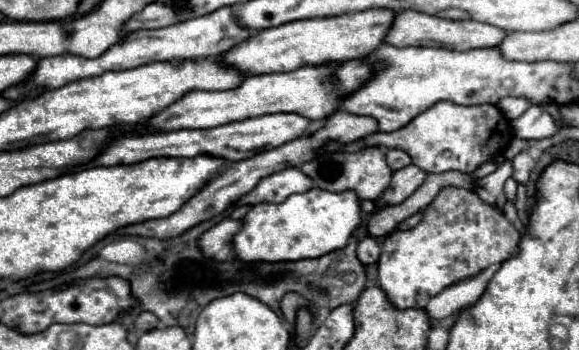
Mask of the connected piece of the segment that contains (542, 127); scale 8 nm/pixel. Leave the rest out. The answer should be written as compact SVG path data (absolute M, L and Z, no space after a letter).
M531 105L521 117L509 121L511 131L519 139L545 139L553 137L561 127L547 111L539 105Z

